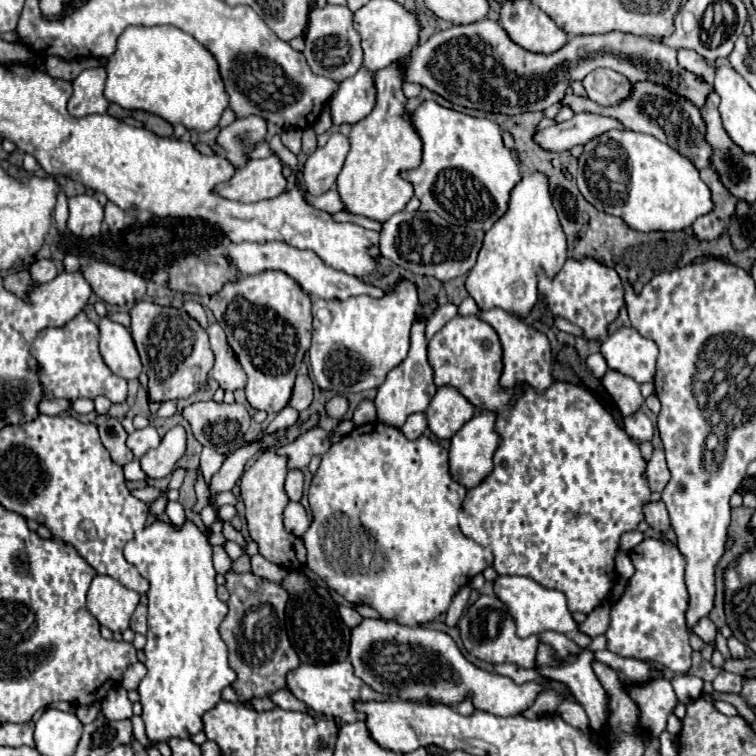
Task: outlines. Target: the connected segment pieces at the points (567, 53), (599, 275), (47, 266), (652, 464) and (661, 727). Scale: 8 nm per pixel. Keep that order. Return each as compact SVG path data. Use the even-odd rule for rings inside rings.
M490 19L438 31L398 63L406 81L428 87L456 105L504 115L544 111L564 97L564 91L572 81L582 81L590 71L600 67L610 67L628 77L632 83L662 83L674 93L690 99L700 109L712 91L710 83L700 83L694 73L678 67L676 49L648 37L636 37L620 31L604 35L578 35L572 37L560 51L542 55L516 45L502 25Z
M590 257L566 259L564 267L554 277L548 277L540 269L538 293L540 293L540 299L548 303L550 311L556 317L564 317L570 323L578 325L586 341L598 341L598 343L608 339L608 327L624 307L624 289L618 273L608 265L598 263L596 259L590 259Z
M38 259L32 267L30 267L30 273L32 273L32 279L36 283L48 283L52 281L58 271L56 271L56 265L50 261L50 259Z
M654 449L652 459L648 461L648 467L646 467L646 477L648 477L652 491L662 491L666 487L666 483L670 481L670 471L668 471L662 449Z
M652 679L648 685L636 685L632 689L632 701L639 709L639 721L652 737L658 737L666 729L668 715L676 707L676 693L666 679Z

